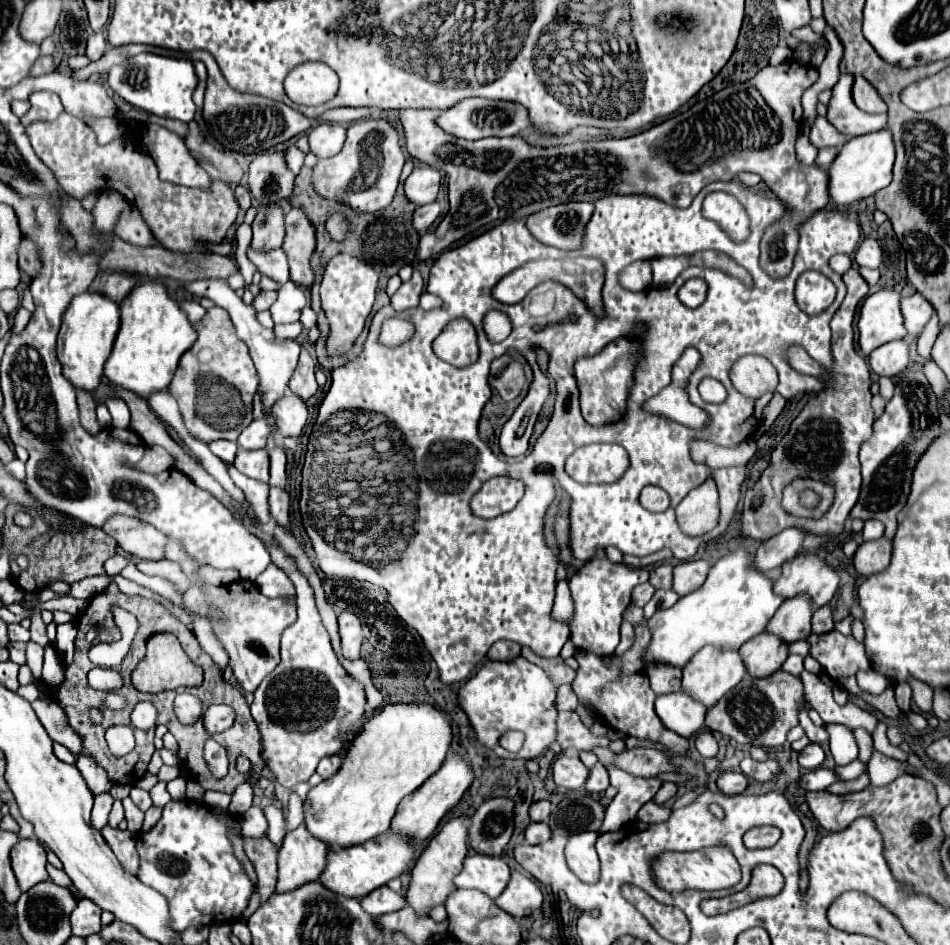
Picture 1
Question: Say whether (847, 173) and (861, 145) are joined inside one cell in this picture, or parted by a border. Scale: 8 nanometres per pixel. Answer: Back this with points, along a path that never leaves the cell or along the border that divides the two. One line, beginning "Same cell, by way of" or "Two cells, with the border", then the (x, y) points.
Same cell, by way of (854, 159)

